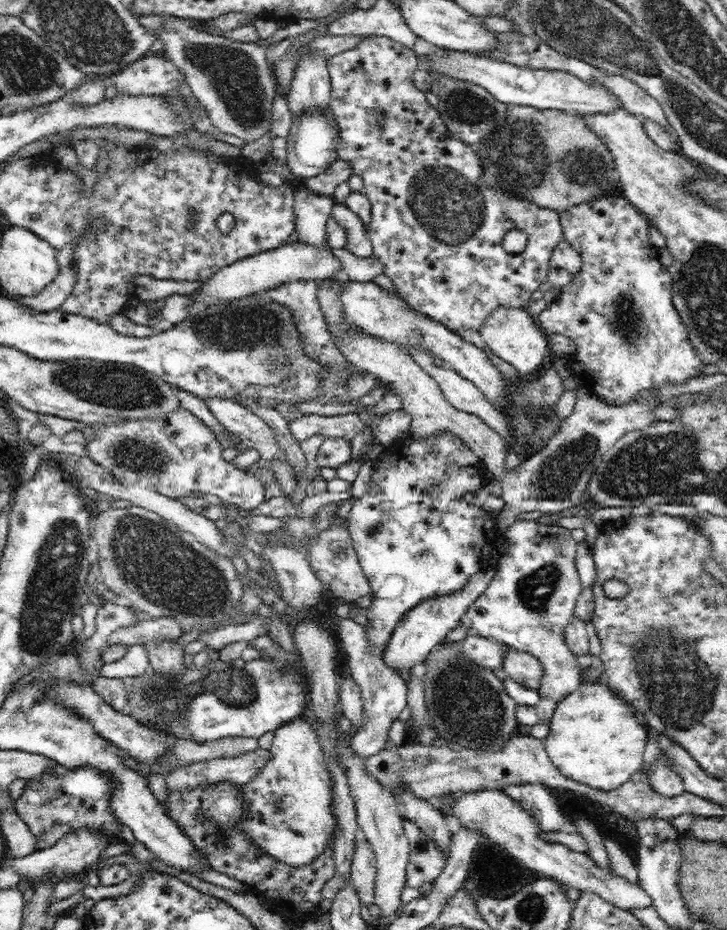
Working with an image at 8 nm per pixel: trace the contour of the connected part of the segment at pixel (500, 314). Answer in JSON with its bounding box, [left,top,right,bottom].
[478,304,549,382]

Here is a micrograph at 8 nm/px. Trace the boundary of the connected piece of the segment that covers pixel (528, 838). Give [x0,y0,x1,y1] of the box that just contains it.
[455,790,653,911]

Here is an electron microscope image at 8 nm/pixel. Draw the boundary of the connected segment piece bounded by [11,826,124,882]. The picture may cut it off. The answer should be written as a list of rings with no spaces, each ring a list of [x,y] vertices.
[[[82,826],[70,831],[64,838],[57,840],[56,844],[51,848],[40,849],[38,852],[30,854],[30,856],[24,856],[24,858],[14,857],[11,863],[16,872],[35,882],[48,872],[55,872],[55,874],[58,874],[57,878],[62,879],[66,875],[70,876],[70,874],[78,874],[78,872],[85,869],[90,869],[110,844],[116,844],[123,840],[124,837],[120,833],[112,832],[112,834],[107,834],[107,832],[102,832],[102,830],[93,826]]]

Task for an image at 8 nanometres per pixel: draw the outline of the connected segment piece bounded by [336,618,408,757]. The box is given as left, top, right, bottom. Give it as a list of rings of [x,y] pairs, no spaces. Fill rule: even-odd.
[[[348,618],[338,620],[336,627],[340,647],[347,654],[345,668],[358,685],[362,698],[362,720],[360,725],[355,727],[353,746],[359,754],[371,757],[388,748],[390,728],[398,720],[402,710],[408,706],[407,683],[398,669],[388,664],[383,658],[368,656],[360,624]]]

